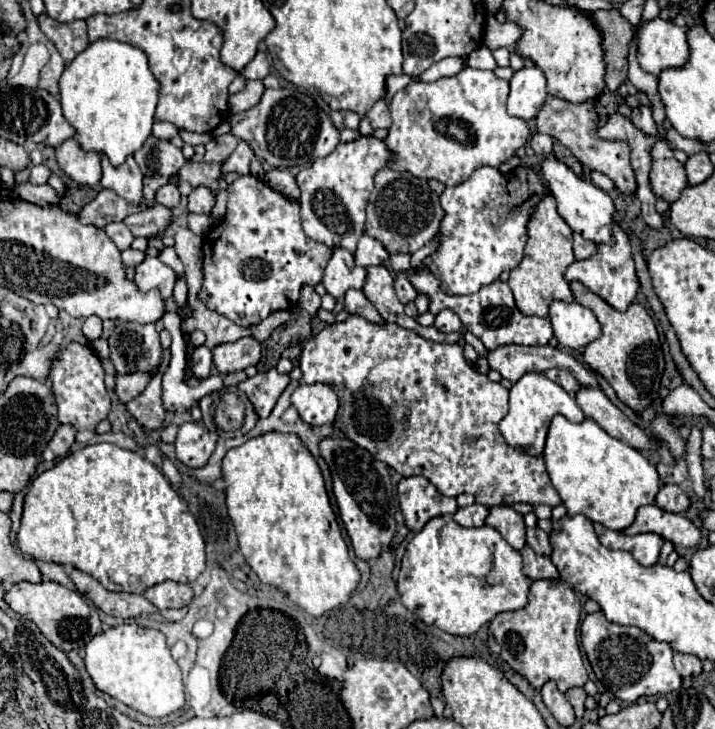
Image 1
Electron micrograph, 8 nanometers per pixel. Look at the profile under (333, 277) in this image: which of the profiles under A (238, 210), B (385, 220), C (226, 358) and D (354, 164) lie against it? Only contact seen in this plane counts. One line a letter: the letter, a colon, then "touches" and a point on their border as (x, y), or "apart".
A: touches (326, 266)
B: apart
C: apart
D: touches (344, 249)

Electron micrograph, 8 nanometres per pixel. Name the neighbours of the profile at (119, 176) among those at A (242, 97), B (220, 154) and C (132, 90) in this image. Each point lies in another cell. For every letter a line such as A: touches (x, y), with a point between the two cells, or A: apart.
A: apart
B: apart
C: touches (111, 163)

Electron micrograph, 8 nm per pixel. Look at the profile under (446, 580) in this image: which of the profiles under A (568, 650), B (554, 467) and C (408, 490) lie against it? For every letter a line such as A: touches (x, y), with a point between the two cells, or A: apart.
A: touches (515, 609)
B: apart
C: touches (430, 519)

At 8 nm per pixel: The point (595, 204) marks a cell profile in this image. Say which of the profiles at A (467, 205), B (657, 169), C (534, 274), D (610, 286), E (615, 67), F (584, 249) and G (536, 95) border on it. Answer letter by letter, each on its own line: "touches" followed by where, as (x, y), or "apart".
A: touches (543, 181)
B: apart
C: touches (558, 213)
D: touches (611, 234)
E: apart
F: touches (584, 237)
G: apart

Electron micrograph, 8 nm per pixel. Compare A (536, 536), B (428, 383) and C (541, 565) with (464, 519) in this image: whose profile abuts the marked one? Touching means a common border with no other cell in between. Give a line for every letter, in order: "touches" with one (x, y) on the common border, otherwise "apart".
A: apart
B: touches (483, 504)
C: apart

